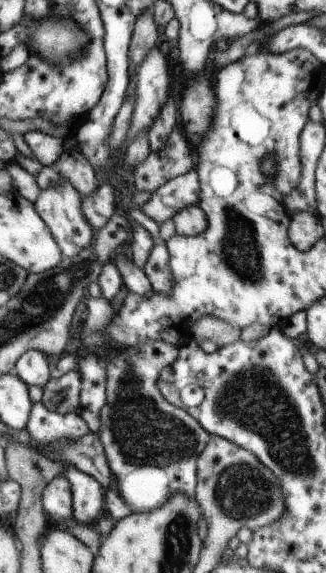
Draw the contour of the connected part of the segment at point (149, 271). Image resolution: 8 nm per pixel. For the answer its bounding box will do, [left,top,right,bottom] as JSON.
[142,242,175,296]

